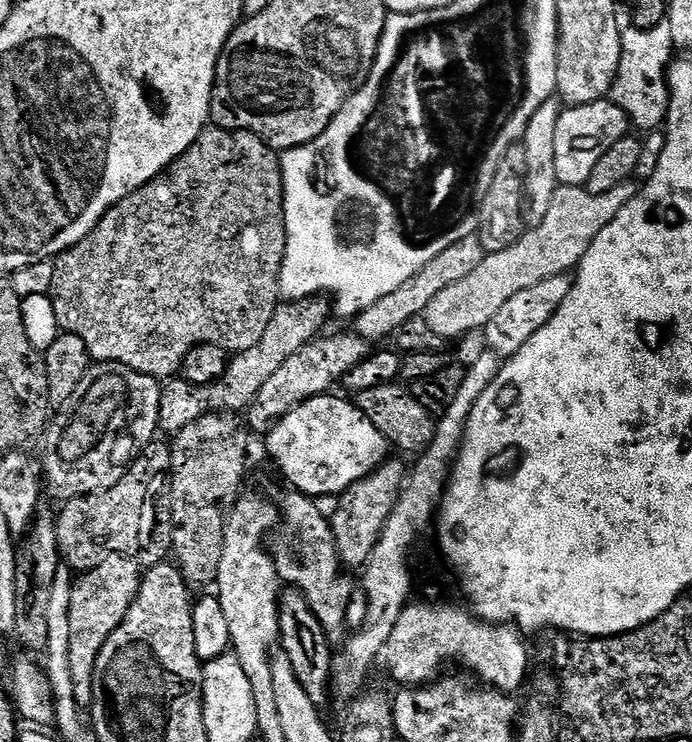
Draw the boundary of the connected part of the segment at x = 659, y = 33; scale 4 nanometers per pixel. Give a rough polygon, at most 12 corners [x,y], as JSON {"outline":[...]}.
{"outline":[[665,20],[621,33],[610,98],[644,130],[668,117]]}

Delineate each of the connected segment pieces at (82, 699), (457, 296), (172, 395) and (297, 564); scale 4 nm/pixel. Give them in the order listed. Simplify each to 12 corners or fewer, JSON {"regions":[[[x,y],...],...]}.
{"regions":[[[109,554],[73,583],[70,674],[92,703],[102,646],[140,593],[141,565]],[[561,187],[540,224],[446,286],[423,315],[444,342],[521,290],[571,273],[636,196]],[[323,295],[281,303],[262,342],[213,384],[161,387],[159,431],[243,413],[333,316]],[[288,490],[270,551],[328,641],[346,640],[352,580],[329,517]]]}

